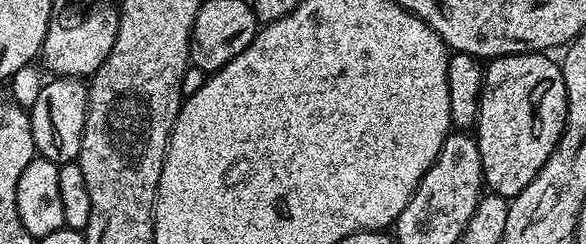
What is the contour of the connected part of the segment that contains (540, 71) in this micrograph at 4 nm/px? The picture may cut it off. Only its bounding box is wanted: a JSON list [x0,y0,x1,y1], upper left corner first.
[475,53,569,197]

